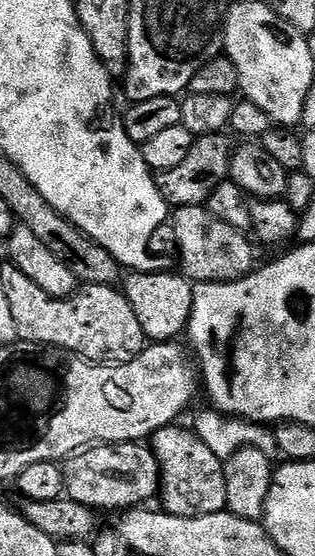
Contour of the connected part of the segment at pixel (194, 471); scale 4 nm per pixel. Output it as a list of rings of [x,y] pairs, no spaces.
[[[172,426],[157,430],[154,436],[150,437],[149,447],[155,454],[159,463],[159,491],[158,499],[163,499],[162,511],[173,516],[200,516],[201,514],[217,514],[228,511],[226,504],[226,488],[224,461],[219,460],[215,454],[201,440],[198,434],[190,427],[179,428]]]

